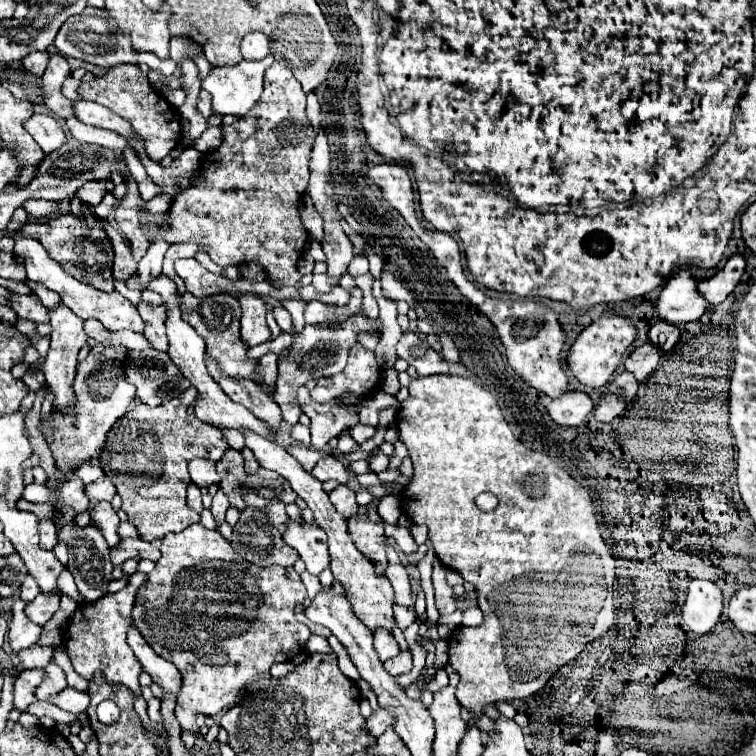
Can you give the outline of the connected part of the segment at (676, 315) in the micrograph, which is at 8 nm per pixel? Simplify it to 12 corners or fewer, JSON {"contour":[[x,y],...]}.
{"contour":[[685,269],[655,299],[657,319],[697,321],[707,301]]}

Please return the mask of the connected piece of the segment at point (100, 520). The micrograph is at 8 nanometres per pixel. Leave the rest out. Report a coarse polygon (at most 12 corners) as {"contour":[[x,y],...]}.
{"contour":[[101,501],[91,509],[91,519],[113,547],[117,535],[119,517],[111,503]]}

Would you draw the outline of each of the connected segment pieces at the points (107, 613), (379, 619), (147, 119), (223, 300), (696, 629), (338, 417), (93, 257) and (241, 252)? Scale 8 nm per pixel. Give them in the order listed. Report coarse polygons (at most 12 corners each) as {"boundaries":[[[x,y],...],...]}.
{"boundaries":[[[135,572],[121,591],[81,605],[69,619],[65,651],[85,679],[135,689],[143,727],[164,737],[147,714],[141,663],[127,645]],[[243,429],[257,463],[291,483],[327,533],[331,571],[371,633],[393,633],[393,589],[345,517],[275,441]],[[135,65],[79,93],[127,119],[161,161],[179,145],[179,113]],[[183,295],[183,317],[225,375],[257,381],[239,301]],[[705,579],[687,587],[683,625],[711,631],[723,609],[721,589]],[[297,401],[311,419],[311,447],[323,449],[341,431],[359,423],[357,413],[333,401]],[[59,215],[21,233],[77,281],[113,291],[113,247],[99,223]],[[288,68],[203,157],[165,239],[297,285],[315,131]]]}

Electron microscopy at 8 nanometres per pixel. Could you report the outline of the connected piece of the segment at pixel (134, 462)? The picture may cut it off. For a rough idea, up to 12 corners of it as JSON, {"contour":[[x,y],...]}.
{"contour":[[190,386],[113,425],[103,471],[147,543],[199,523],[187,465],[219,461]]}

